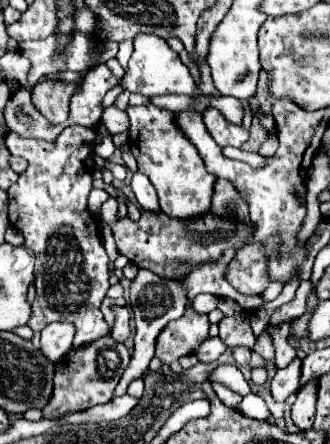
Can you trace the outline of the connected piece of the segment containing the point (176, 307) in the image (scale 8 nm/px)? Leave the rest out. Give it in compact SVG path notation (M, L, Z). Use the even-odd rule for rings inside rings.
M141 269L137 273L137 277L131 281L131 297L129 297L129 303L131 303L133 317L135 317L135 325L137 325L135 351L133 351L129 369L125 369L125 373L123 373L119 385L117 385L115 393L113 393L113 397L125 395L129 383L135 381L135 379L139 379L139 377L143 377L143 373L149 369L149 361L153 359L155 343L157 343L159 333L167 327L167 323L183 317L185 307L189 305L189 299L187 299L187 289L181 285L181 281L183 281L183 277L181 279L163 279L163 277L155 275L153 271L145 271L145 269Z

